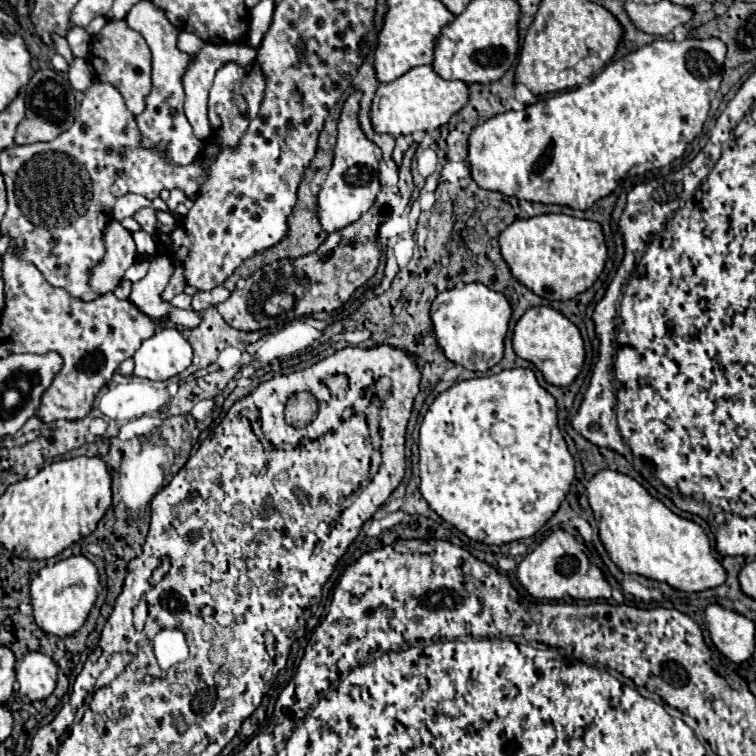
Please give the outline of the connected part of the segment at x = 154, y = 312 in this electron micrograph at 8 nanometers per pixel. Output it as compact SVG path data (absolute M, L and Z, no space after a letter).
M165 254L155 256L155 260L151 260L147 276L133 284L129 300L147 316L163 318L171 310L171 304L163 302L159 296L161 296L165 284L169 282L173 270L175 270L175 266L169 256L165 256Z

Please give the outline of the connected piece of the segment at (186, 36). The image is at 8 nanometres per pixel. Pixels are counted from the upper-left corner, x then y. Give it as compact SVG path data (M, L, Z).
M181 32L179 34L179 40L177 40L177 48L181 52L187 52L187 54L195 54L197 48L201 48L205 42L201 38L197 38L195 34L189 34L189 32Z

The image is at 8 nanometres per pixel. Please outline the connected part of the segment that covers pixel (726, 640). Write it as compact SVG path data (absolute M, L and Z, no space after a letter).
M711 604L705 610L705 624L717 650L731 662L745 662L755 650L755 626L745 616Z

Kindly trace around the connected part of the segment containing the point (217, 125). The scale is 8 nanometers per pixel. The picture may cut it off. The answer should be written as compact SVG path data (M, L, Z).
M225 64L215 76L213 88L209 92L209 120L213 124L213 136L211 140L217 140L227 146L237 146L237 140L241 138L241 132L249 126L249 120L257 116L259 102L263 96L265 80L261 80L261 68L257 64L249 64L249 68L241 68L237 64Z

